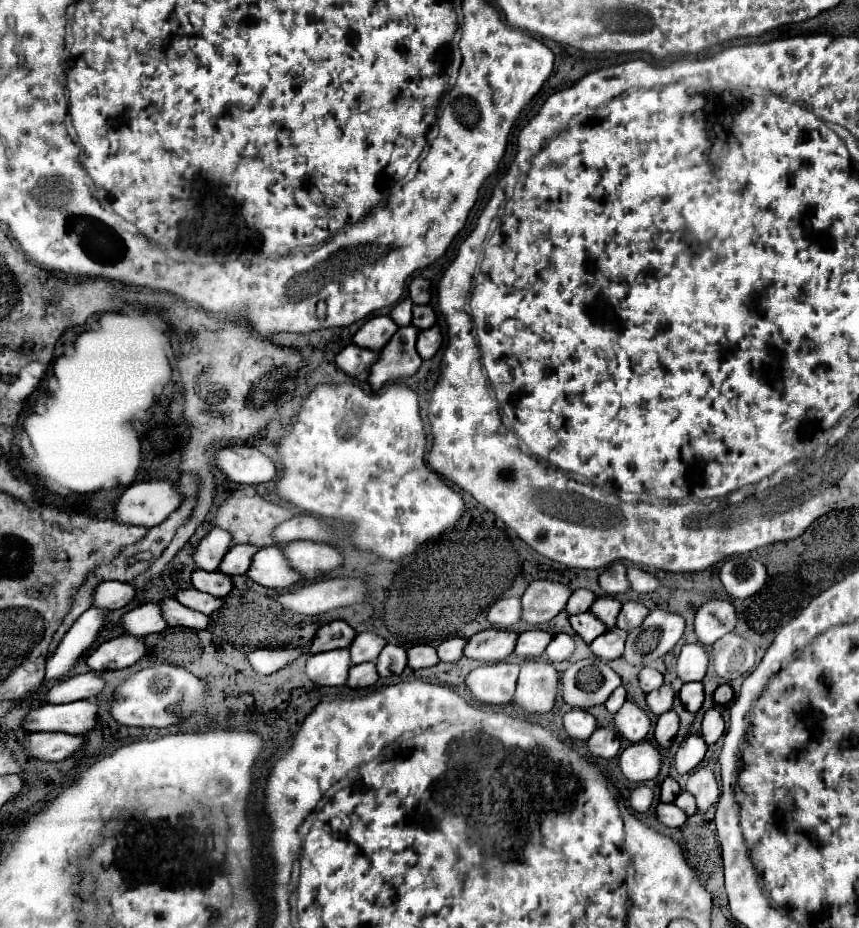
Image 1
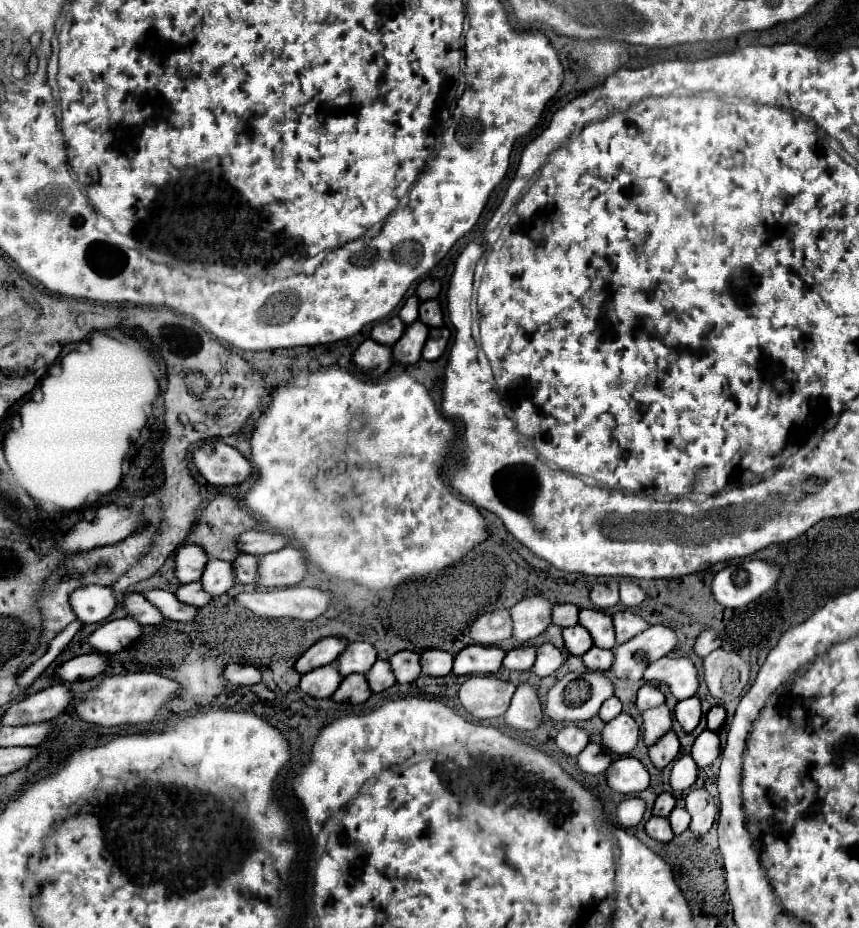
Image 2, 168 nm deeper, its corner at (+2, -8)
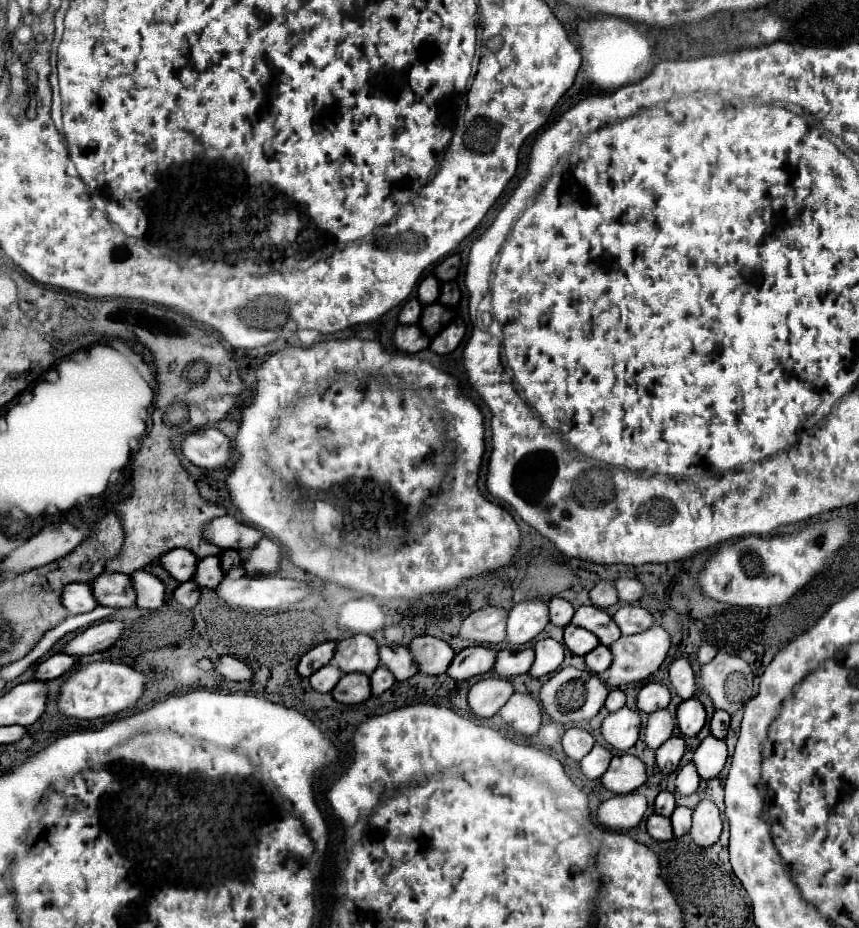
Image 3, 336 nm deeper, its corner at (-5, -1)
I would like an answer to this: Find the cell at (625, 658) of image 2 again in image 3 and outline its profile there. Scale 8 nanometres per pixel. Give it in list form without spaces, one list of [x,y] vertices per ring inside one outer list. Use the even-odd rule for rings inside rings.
[[[653,626],[651,630],[641,632],[641,634],[633,634],[633,636],[621,636],[615,644],[609,646],[609,650],[613,654],[613,662],[607,670],[607,684],[611,688],[619,688],[623,684],[647,680],[663,664],[667,650],[669,650],[669,644],[671,644],[669,634],[661,626]]]

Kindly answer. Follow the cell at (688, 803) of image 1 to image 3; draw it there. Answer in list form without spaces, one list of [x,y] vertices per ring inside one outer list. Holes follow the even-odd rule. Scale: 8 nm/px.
[[[683,806],[675,808],[675,812],[671,814],[671,826],[673,826],[673,834],[677,838],[689,832],[689,828],[691,828],[691,814],[693,812],[689,808],[683,808]]]

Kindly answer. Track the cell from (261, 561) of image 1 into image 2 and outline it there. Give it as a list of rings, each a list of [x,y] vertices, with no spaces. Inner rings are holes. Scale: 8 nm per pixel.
[[[242,553],[240,559],[234,561],[234,573],[236,573],[238,583],[256,585],[256,581],[258,581],[258,557]]]

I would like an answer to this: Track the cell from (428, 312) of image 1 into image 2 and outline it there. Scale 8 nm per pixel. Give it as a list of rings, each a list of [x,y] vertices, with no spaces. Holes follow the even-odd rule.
[[[428,301],[428,303],[420,303],[420,317],[418,317],[426,327],[442,327],[444,319],[442,319],[442,309],[440,303]]]

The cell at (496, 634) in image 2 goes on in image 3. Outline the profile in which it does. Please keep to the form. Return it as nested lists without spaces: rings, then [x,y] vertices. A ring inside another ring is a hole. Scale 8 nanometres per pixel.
[[[487,606],[477,612],[471,612],[461,628],[459,628],[459,638],[469,640],[477,646],[487,646],[487,644],[501,644],[505,640],[505,620],[507,620],[507,610],[499,606]]]

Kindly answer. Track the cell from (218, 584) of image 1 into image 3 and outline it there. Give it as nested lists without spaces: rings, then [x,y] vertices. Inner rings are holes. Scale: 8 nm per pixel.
[[[189,580],[189,582],[179,584],[173,590],[173,600],[179,602],[183,608],[193,608],[197,604],[197,600],[199,600],[199,592],[201,592],[199,586],[197,584],[191,584],[191,580]]]

